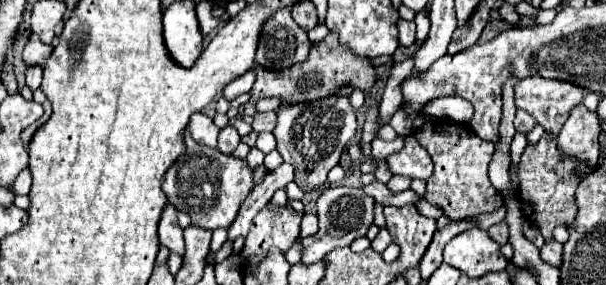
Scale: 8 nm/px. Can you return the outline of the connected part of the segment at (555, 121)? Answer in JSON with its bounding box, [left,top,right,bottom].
[515,76,587,136]

